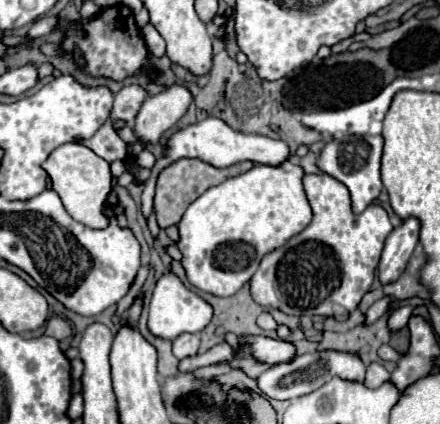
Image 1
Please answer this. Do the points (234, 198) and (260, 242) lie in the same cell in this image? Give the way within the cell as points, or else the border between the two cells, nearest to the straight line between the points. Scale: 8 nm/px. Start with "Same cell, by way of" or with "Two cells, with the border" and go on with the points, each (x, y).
Same cell, by way of (258, 237)

